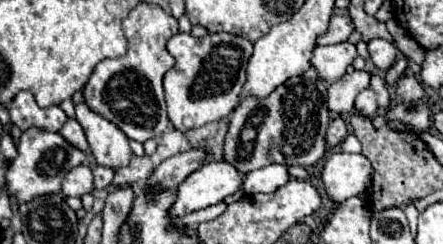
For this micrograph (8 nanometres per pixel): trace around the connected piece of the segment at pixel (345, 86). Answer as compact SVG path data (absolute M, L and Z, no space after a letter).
M352 71L344 73L336 83L328 87L328 109L340 115L348 115L354 111L356 95L370 85L368 71Z

